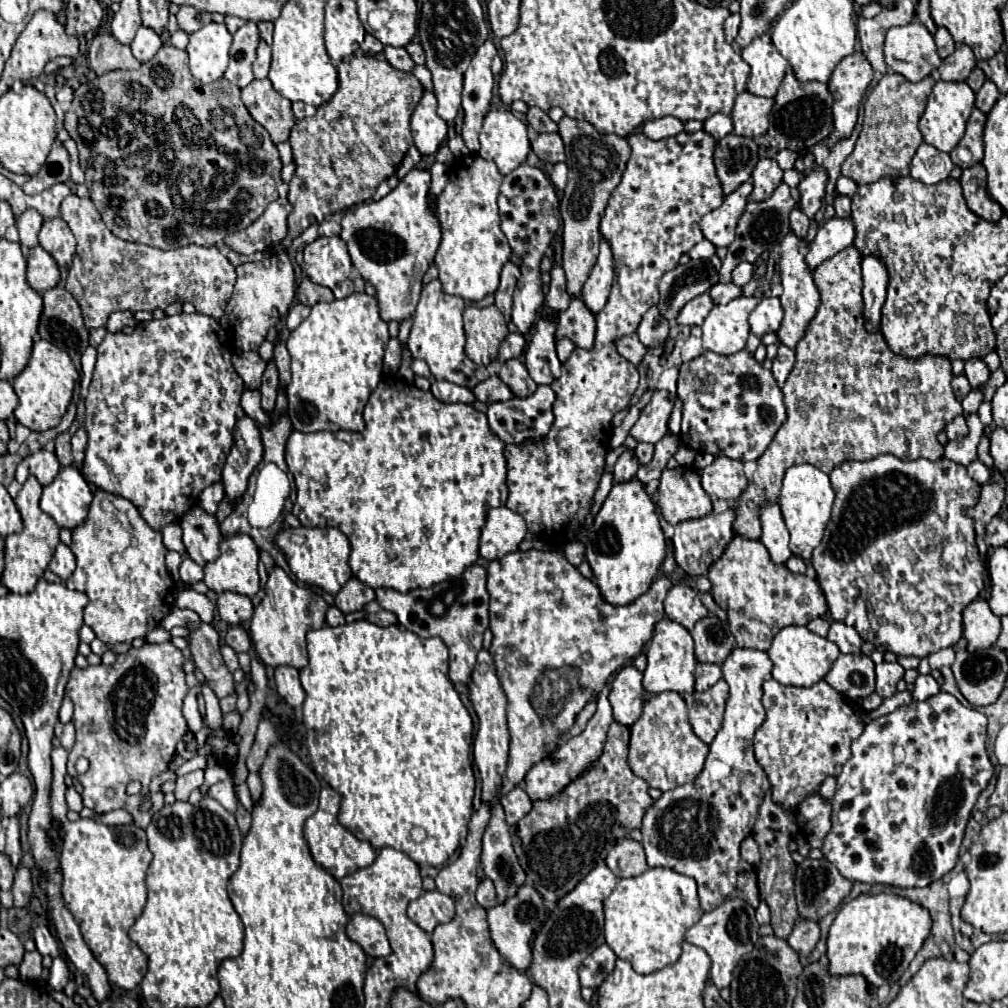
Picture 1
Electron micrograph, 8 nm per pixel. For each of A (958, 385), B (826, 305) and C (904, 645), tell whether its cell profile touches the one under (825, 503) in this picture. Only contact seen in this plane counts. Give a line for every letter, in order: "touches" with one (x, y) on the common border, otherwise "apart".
A: apart
B: touches (791, 466)
C: touches (829, 517)

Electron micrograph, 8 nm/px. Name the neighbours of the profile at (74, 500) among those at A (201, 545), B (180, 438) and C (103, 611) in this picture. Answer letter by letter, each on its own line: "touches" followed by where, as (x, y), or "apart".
A: apart
B: touches (85, 478)
C: touches (87, 513)

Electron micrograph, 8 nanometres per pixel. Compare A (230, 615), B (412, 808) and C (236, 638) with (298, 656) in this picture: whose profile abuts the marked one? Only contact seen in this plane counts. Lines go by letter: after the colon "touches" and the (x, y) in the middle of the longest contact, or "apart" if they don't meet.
A: touches (251, 617)
B: touches (306, 645)
C: touches (252, 643)

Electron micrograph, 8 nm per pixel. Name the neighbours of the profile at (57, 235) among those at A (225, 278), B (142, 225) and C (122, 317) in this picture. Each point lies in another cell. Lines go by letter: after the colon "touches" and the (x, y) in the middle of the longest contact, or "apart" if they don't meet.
A: touches (73, 236)
B: apart
C: apart

